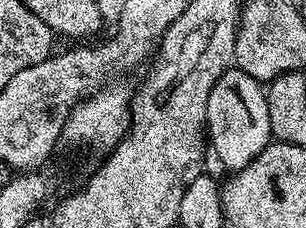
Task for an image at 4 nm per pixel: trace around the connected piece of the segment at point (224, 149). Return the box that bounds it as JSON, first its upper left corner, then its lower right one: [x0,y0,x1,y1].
[206,68,272,172]

